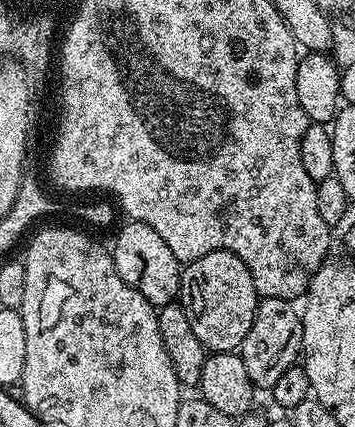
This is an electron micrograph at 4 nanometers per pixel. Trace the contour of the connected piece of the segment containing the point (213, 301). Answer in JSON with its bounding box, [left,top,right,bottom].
[177,250,260,352]

